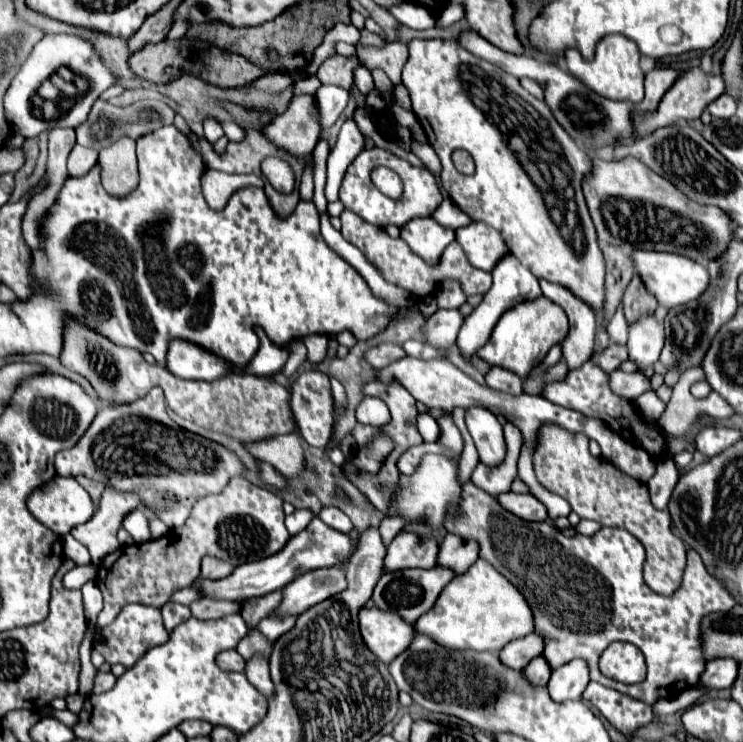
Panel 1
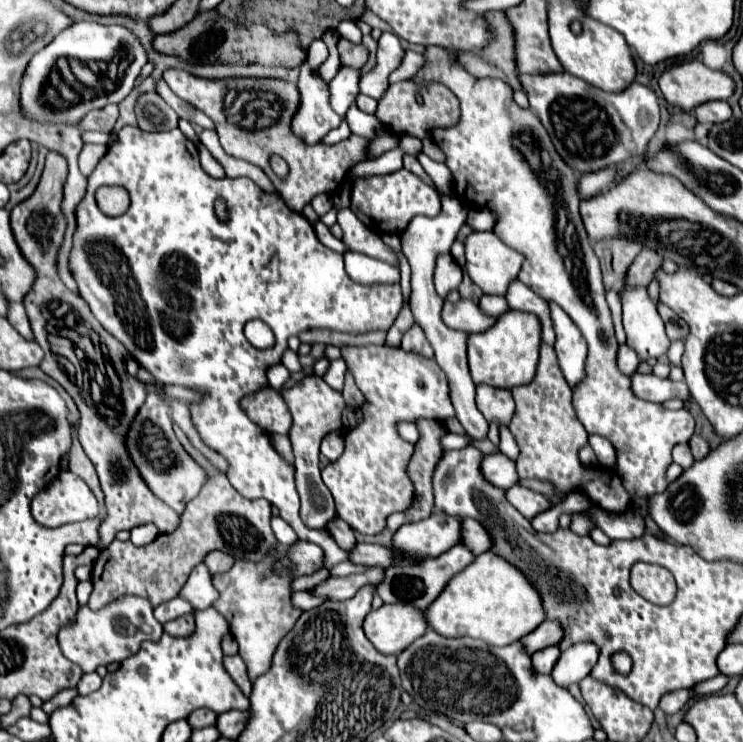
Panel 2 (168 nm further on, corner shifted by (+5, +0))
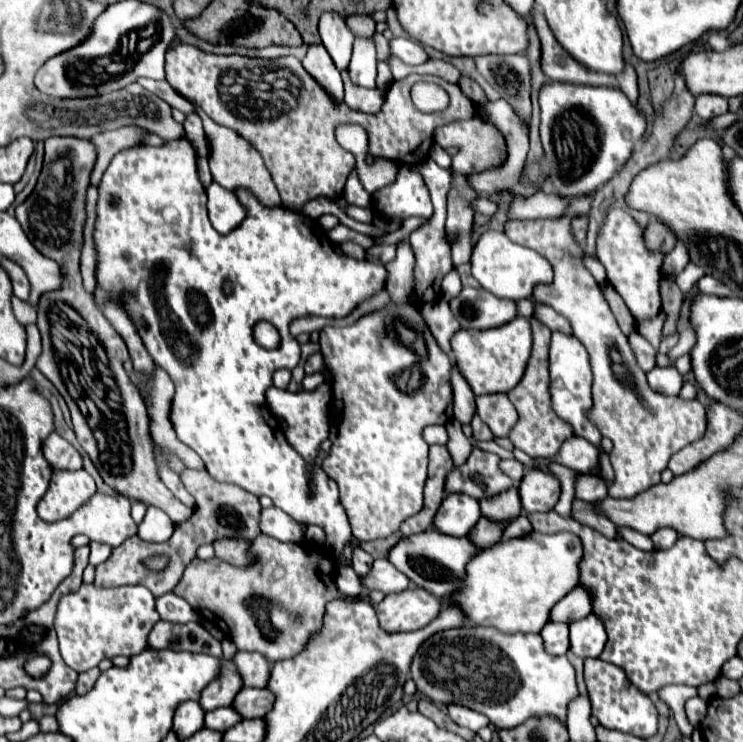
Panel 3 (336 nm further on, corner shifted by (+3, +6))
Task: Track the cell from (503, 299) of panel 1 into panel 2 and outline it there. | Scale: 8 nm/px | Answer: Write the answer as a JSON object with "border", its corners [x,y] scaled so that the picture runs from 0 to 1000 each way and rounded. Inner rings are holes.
{"border":[[[693,376],[693,379],[685,381],[682,395],[680,395],[680,403],[682,403],[682,411],[688,411],[688,416],[720,422],[728,430],[728,438],[731,438],[731,460],[744,468],[744,462],[747,462],[747,446],[744,446],[744,438],[742,438],[736,406],[728,403],[725,398],[720,398],[699,376]]]}

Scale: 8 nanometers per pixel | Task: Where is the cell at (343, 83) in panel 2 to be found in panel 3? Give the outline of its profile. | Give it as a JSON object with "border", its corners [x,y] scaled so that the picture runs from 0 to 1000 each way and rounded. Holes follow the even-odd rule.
{"border":[[[478,50],[475,77],[470,85],[470,101],[478,115],[505,117],[507,106],[507,69],[502,50]]]}

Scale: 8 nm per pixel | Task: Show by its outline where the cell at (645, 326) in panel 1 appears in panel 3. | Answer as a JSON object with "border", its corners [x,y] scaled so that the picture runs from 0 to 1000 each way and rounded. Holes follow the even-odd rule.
{"border":[[[822,282],[803,314],[803,349],[817,363],[820,384],[836,398],[849,425],[863,430],[876,430],[890,419],[887,384],[892,376],[892,346],[890,338],[873,338],[865,322],[865,306],[841,284]]]}

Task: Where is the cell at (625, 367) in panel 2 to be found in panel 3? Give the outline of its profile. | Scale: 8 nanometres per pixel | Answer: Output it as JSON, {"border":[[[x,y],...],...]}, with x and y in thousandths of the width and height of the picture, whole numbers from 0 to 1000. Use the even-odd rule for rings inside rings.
{"border":[[[852,446],[847,451],[847,462],[849,462],[849,470],[855,473],[860,495],[865,500],[876,500],[882,495],[882,478],[884,478],[884,473],[879,470],[879,465],[868,454],[863,454],[857,446]]]}

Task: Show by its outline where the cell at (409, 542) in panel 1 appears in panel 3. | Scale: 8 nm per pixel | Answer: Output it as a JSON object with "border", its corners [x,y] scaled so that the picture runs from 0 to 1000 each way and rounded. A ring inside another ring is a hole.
{"border":[[[607,664],[596,673],[583,699],[583,713],[607,724],[626,724],[634,710],[645,702],[645,697],[647,683],[642,673],[626,664]]]}

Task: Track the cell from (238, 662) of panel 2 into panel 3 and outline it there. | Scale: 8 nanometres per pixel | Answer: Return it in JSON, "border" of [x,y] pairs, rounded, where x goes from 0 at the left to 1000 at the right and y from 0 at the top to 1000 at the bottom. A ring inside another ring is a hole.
{"border":[[[316,880],[314,885],[330,926],[359,926],[365,910],[365,894],[351,880]]]}

